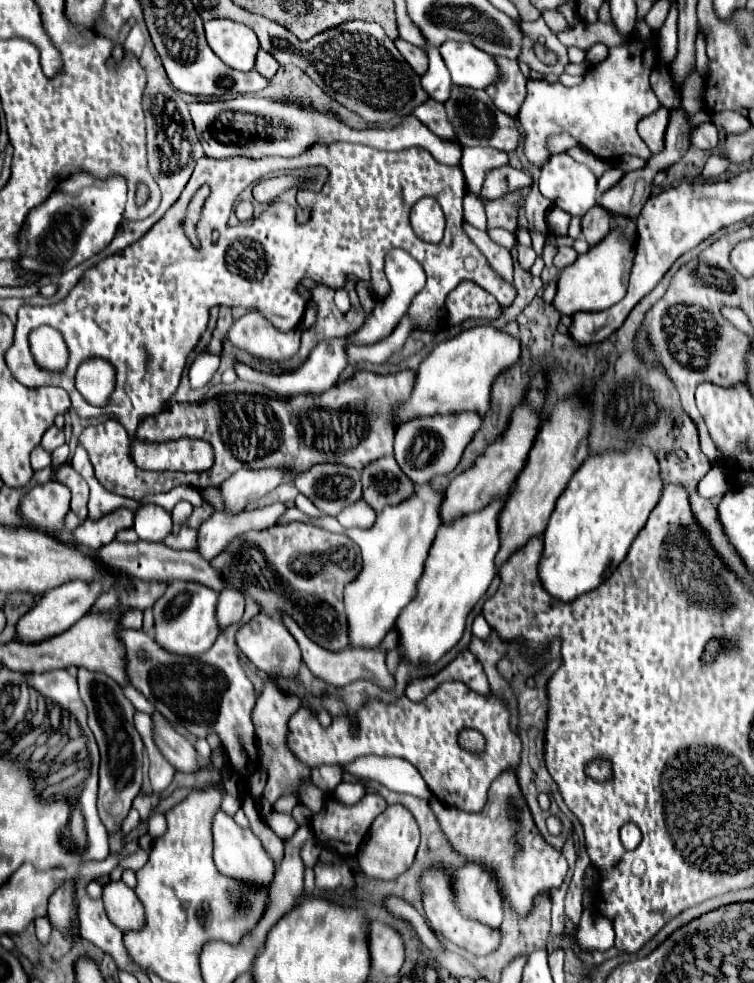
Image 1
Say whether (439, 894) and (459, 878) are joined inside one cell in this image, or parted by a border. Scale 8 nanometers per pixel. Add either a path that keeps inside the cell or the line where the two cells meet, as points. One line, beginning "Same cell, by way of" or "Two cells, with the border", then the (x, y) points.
Two cells, with the border (448, 872), (449, 888), (460, 913), (464, 917), (479, 921), (488, 927), (499, 929)

